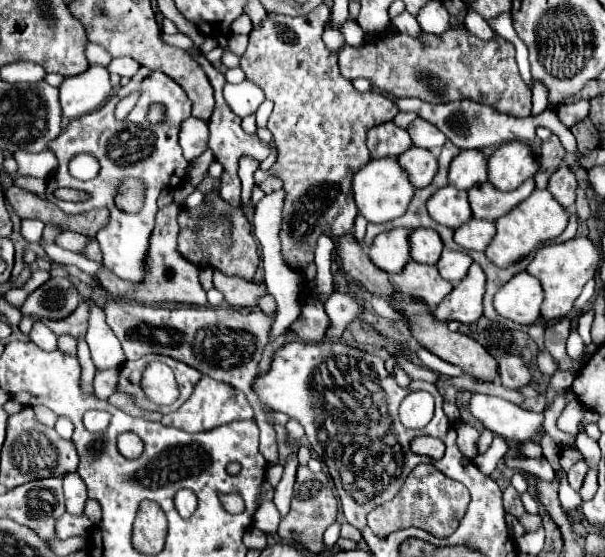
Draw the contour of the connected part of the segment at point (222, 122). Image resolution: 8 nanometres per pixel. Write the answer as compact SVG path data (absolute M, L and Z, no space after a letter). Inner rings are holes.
M190 53L190 55L192 55L192 59L204 69L204 73L208 75L208 79L210 79L210 83L212 83L212 87L214 87L216 107L214 107L214 113L212 113L212 117L210 117L210 121L208 121L208 129L210 129L208 147L210 147L210 151L214 153L214 159L216 159L218 163L222 163L222 167L224 167L224 173L222 173L222 177L220 177L218 191L220 191L222 199L228 201L230 205L240 205L240 177L238 177L238 161L240 161L240 157L248 155L248 157L256 157L256 159L262 161L262 159L268 157L270 147L268 147L268 143L264 143L258 135L246 133L246 131L242 129L242 125L240 125L240 123L242 123L242 117L234 115L232 109L226 105L226 101L224 101L224 97L222 97L222 87L226 85L224 75L222 75L218 69L214 69L214 67L204 59L202 53Z

